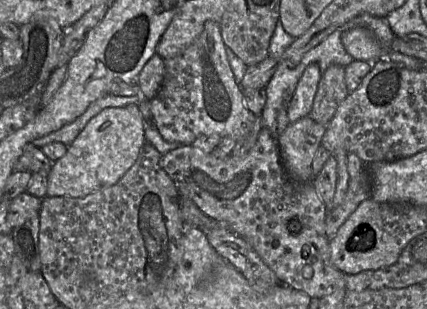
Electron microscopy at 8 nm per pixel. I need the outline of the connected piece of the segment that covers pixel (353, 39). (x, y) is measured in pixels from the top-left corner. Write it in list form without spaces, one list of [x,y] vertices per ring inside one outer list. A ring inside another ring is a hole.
[[[355,27],[341,35],[342,44],[354,60],[374,63],[384,58],[384,50],[377,38],[364,27]]]

